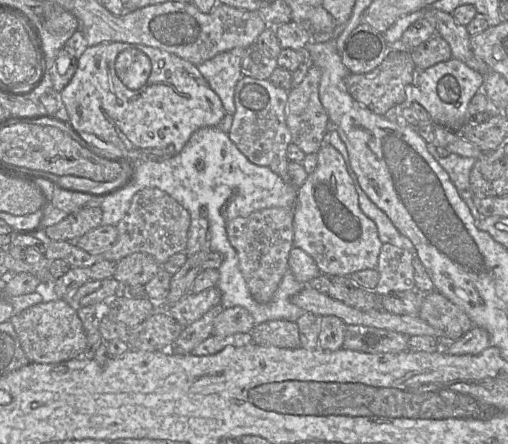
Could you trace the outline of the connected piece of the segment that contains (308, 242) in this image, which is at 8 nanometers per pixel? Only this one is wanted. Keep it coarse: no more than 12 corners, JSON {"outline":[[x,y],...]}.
{"outline":[[320,147],[293,243],[321,273],[376,269],[382,247],[342,155]]}

